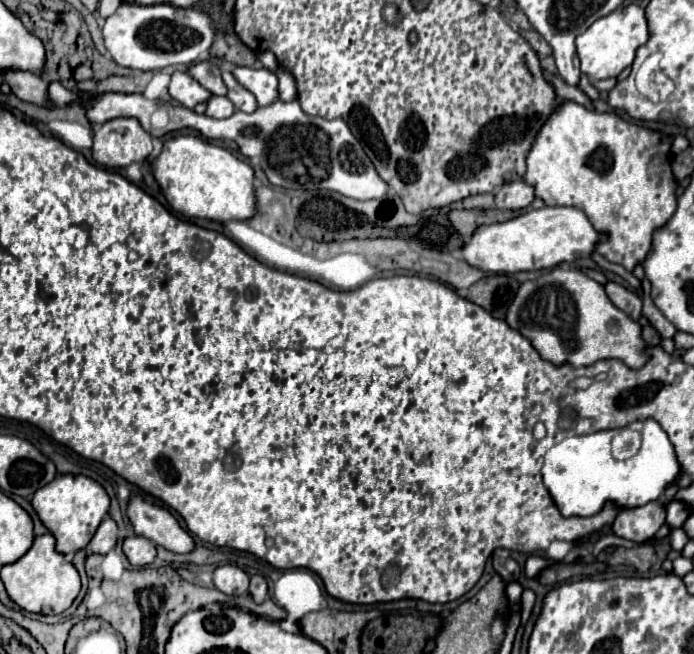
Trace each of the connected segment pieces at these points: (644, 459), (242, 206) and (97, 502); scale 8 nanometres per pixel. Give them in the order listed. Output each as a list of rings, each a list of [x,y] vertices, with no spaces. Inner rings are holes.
[[[644,420],[630,424],[642,436],[640,450],[628,460],[616,460],[612,456],[612,438],[618,430],[602,430],[594,434],[570,436],[556,444],[544,462],[542,476],[544,486],[554,498],[562,516],[592,516],[602,510],[606,500],[614,500],[618,506],[642,506],[650,500],[658,500],[678,474],[678,462],[674,446],[656,420]]]
[[[190,134],[170,138],[162,152],[150,158],[150,168],[168,204],[186,216],[224,222],[246,220],[254,214],[254,172],[250,164],[210,140]]]
[[[58,474],[48,486],[42,486],[32,498],[32,508],[36,510],[42,524],[56,538],[56,552],[60,554],[76,554],[78,550],[82,550],[94,536],[102,518],[106,516],[108,506],[110,498],[98,482],[74,474]]]

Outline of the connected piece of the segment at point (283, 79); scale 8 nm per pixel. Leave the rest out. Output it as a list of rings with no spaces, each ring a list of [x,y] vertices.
[[[280,66],[280,68],[276,70],[276,76],[278,76],[278,80],[280,80],[280,86],[278,86],[280,98],[282,98],[284,102],[294,100],[294,98],[296,98],[296,80],[292,78],[292,74],[288,74],[288,70],[284,70],[284,68]]]

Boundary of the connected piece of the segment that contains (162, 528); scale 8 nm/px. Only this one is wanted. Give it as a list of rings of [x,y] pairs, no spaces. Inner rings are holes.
[[[132,496],[128,504],[128,518],[136,534],[152,540],[158,546],[164,546],[176,554],[188,554],[194,550],[194,538],[174,520],[174,516],[162,508],[154,506],[138,496]]]

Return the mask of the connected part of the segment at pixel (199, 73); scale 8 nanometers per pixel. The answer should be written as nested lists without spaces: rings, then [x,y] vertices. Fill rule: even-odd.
[[[200,62],[196,66],[192,66],[188,70],[188,74],[198,80],[208,92],[212,92],[214,96],[226,96],[226,86],[222,82],[222,76],[220,76],[220,68],[214,66],[212,62]]]

